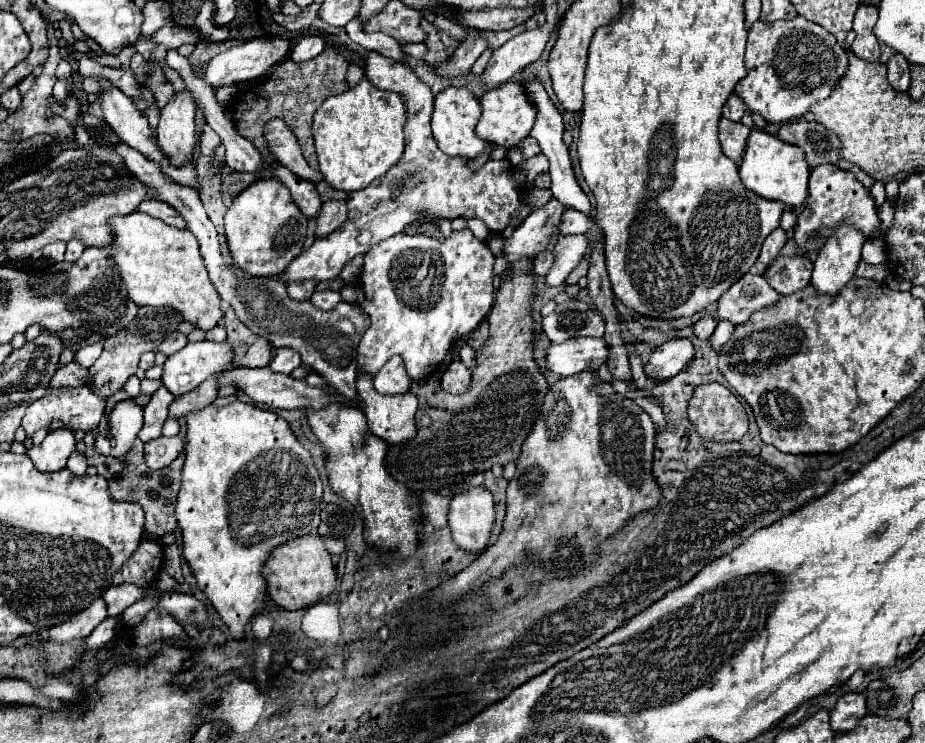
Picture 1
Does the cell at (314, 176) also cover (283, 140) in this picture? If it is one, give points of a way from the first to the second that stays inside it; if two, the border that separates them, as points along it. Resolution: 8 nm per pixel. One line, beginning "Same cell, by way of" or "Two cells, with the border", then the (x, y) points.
Same cell, by way of (299, 162)

